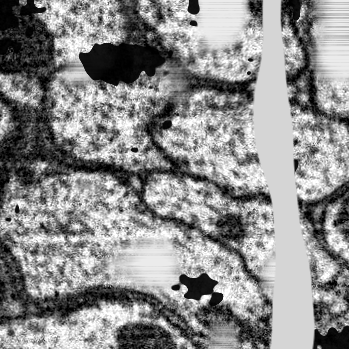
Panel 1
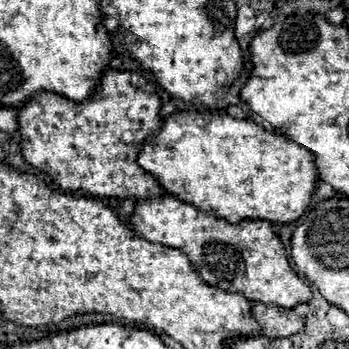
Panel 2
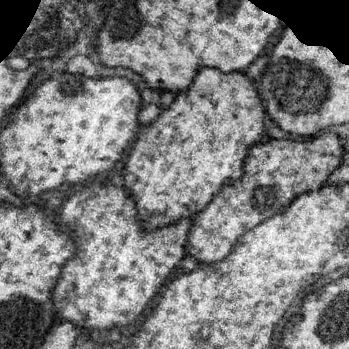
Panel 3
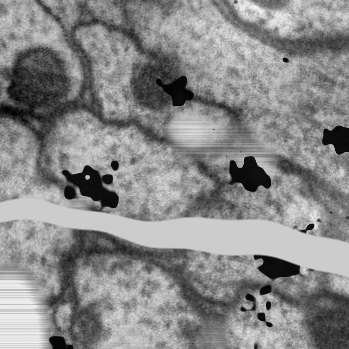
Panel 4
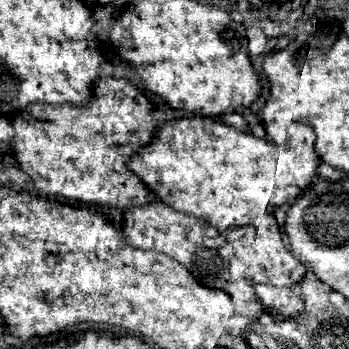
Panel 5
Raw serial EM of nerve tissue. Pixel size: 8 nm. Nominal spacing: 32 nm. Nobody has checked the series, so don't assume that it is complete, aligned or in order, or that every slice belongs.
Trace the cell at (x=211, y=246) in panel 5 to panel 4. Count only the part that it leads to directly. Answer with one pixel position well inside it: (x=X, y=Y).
(x=126, y=86)

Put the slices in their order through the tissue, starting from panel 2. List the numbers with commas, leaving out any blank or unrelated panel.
2, 4, 5, 3, 1

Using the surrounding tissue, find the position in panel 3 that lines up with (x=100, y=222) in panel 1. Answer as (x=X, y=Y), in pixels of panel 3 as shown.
(x=216, y=306)

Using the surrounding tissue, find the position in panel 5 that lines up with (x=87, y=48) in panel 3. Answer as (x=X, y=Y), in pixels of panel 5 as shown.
(x=275, y=38)

